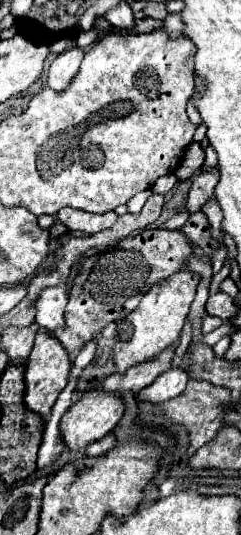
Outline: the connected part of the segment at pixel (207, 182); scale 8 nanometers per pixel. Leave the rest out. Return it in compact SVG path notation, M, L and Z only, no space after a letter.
M218 169L210 171L210 173L200 173L200 175L192 181L186 209L188 209L190 213L202 211L202 207L212 199L216 183L218 183Z

